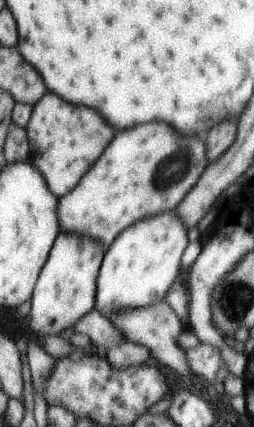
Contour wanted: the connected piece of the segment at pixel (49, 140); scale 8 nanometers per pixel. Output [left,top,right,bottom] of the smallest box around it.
[27,92,114,199]

